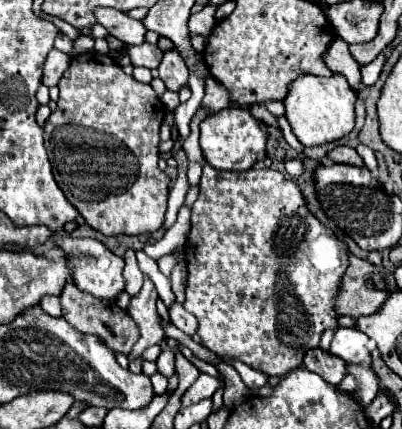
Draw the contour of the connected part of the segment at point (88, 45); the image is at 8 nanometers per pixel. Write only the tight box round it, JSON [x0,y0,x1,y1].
[73,34,94,56]

